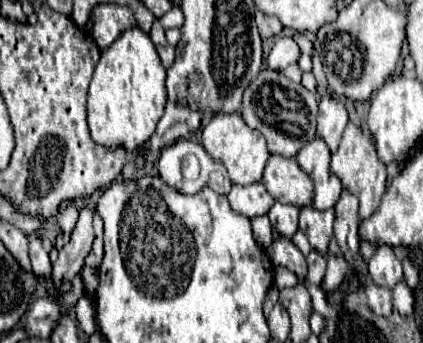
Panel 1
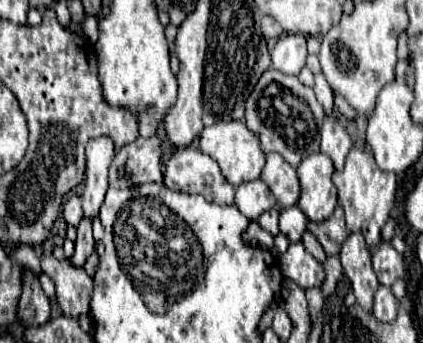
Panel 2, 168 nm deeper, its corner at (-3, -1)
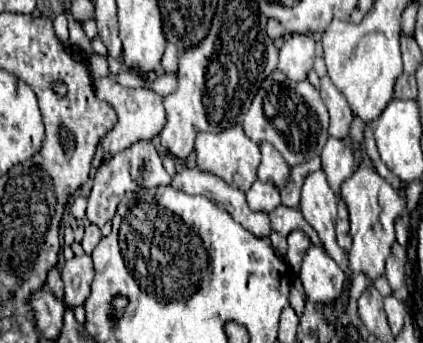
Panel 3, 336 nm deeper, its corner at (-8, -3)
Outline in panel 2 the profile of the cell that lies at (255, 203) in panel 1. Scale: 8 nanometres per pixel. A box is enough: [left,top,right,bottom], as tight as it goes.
[235,180,277,220]

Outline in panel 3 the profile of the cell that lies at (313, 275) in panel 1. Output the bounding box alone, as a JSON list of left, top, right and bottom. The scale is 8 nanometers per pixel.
[270,206,320,244]

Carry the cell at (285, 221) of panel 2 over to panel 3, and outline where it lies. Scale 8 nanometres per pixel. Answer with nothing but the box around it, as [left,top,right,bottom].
[286,230,310,272]

